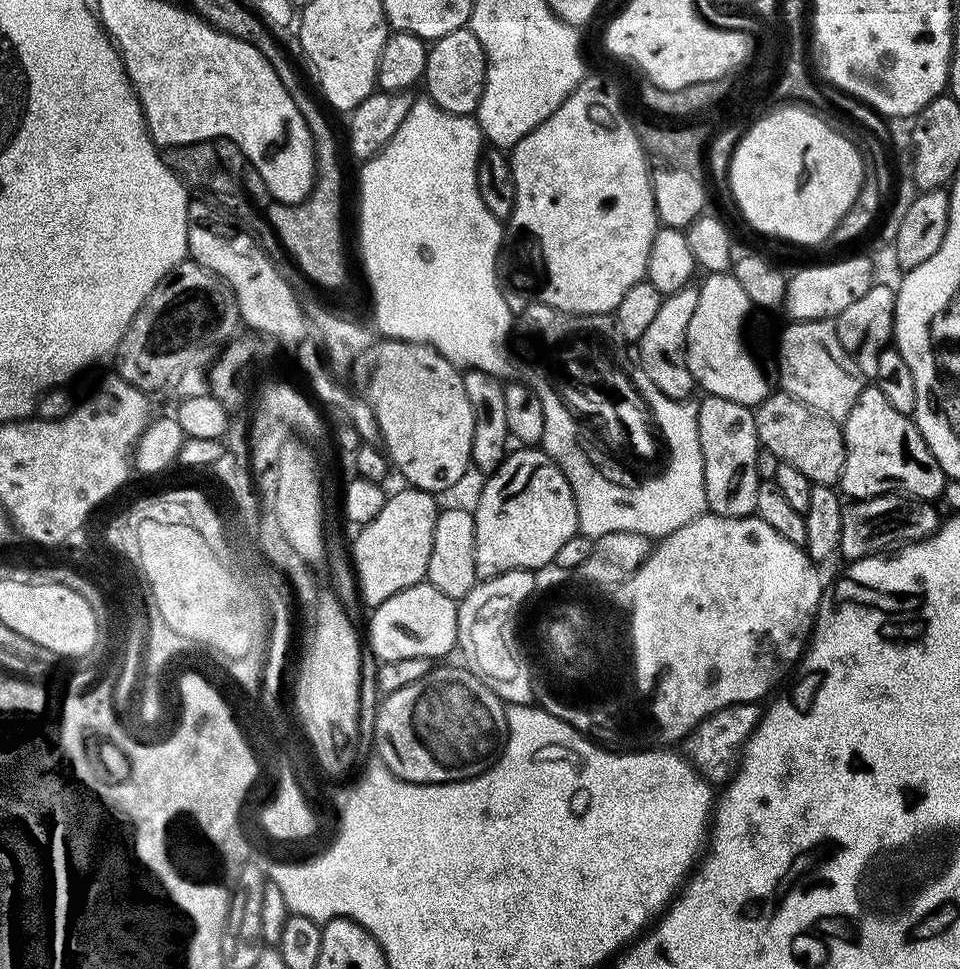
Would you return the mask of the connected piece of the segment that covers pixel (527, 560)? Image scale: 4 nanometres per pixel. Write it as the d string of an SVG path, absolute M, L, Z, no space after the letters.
M520 446L517 452L509 451L496 471L487 477L480 501L474 507L476 529L474 530L474 566L480 580L513 572L516 568L537 570L551 565L560 547L577 535L580 523L570 482L564 477L564 469L556 465L547 451L539 452L536 446Z

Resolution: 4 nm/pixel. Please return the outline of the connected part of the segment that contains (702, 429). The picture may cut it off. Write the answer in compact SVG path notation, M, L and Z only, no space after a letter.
M705 395L704 401L699 401L696 413L698 414L698 438L699 448L702 450L703 456L703 480L704 489L706 490L707 509L716 516L720 517L744 517L751 516L755 513L755 499L758 498L758 486L760 485L761 475L758 474L758 460L756 455L761 455L762 449L760 446L760 439L756 437L756 417L753 409L746 404L739 404L738 402L730 402L726 398L718 398L717 396Z

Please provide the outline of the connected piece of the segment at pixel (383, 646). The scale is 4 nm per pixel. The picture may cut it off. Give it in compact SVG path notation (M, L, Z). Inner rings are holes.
M421 582L410 586L406 590L402 590L398 594L394 594L394 598L386 598L386 602L382 602L377 608L371 609L370 615L372 615L372 621L368 624L368 640L366 636L366 644L370 649L372 647L372 652L377 656L377 661L396 661L402 659L429 659L435 658L434 656L444 656L448 651L455 649L457 647L456 635L458 634L458 614L456 609L458 607L457 601L452 600L446 594L442 594L442 590L438 590L432 584L427 582Z

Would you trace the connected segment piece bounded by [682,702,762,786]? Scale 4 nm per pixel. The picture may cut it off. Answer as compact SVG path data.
M759 703L731 704L710 714L692 733L684 737L682 752L686 759L707 778L713 786L723 786L732 779L740 762L744 744L752 737L752 731L760 722L762 708Z

